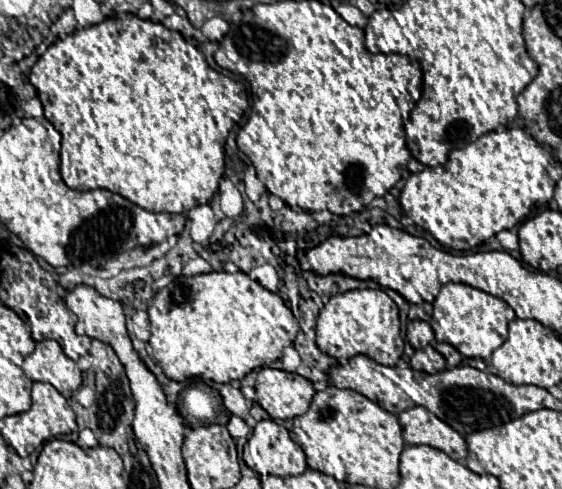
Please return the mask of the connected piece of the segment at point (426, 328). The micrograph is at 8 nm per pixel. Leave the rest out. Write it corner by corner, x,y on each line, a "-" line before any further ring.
413,320
407,326
407,340
415,350
419,350
419,348
425,348
427,344
431,344
435,340
435,334
427,322

